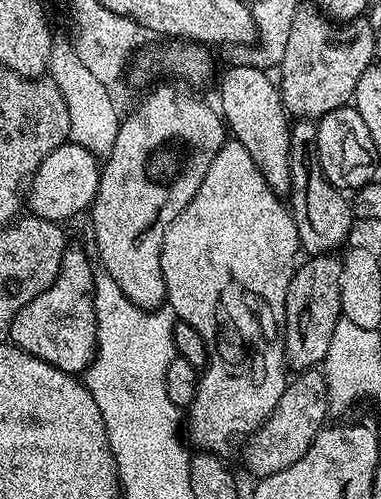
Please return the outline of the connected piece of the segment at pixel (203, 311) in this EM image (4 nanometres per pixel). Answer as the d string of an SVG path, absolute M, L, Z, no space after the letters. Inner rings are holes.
M228 139L225 140L223 147L218 151L218 155L214 155L214 159L206 171L206 179L202 179L202 187L198 187L194 199L190 199L190 203L171 221L168 229L164 232L162 251L160 252L160 270L164 276L167 304L172 306L172 310L175 311L179 320L186 322L190 327L194 327L194 331L198 331L198 335L202 335L208 352L208 364L199 374L200 382L196 388L196 397L186 410L187 440L189 442L192 440L196 444L195 448L200 451L224 455L227 454L227 449L239 437L245 436L244 438L247 438L255 433L256 428L267 421L268 416L274 411L274 407L278 407L278 399L282 399L284 389L290 383L290 373L286 368L284 359L282 330L284 328L286 291L290 287L290 279L293 273L296 272L298 264L296 253L299 254L301 248L296 221L285 204L283 207L278 201L281 200L278 200L277 194L273 193L272 188L266 183L266 179L262 179L262 171L258 171L254 159L250 159L246 147L242 147L242 143L238 143L235 139Z

